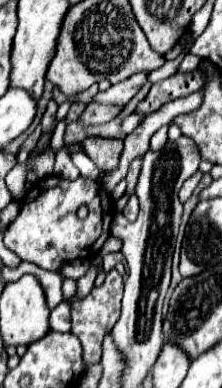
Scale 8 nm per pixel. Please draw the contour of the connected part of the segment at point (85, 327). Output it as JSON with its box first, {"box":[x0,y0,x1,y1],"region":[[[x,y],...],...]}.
{"box":[71,269,123,365],"region":[[[111,269],[111,273],[105,277],[105,283],[101,287],[95,287],[85,299],[77,299],[77,301],[71,303],[71,319],[73,319],[71,333],[77,335],[81,345],[83,345],[83,361],[85,361],[85,365],[99,363],[103,337],[119,321],[121,297],[123,297],[123,275],[117,269]]]}

